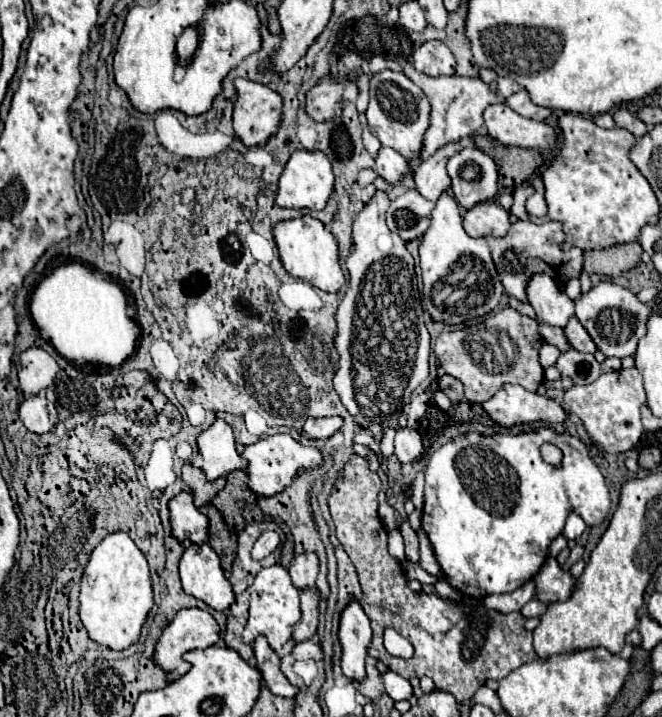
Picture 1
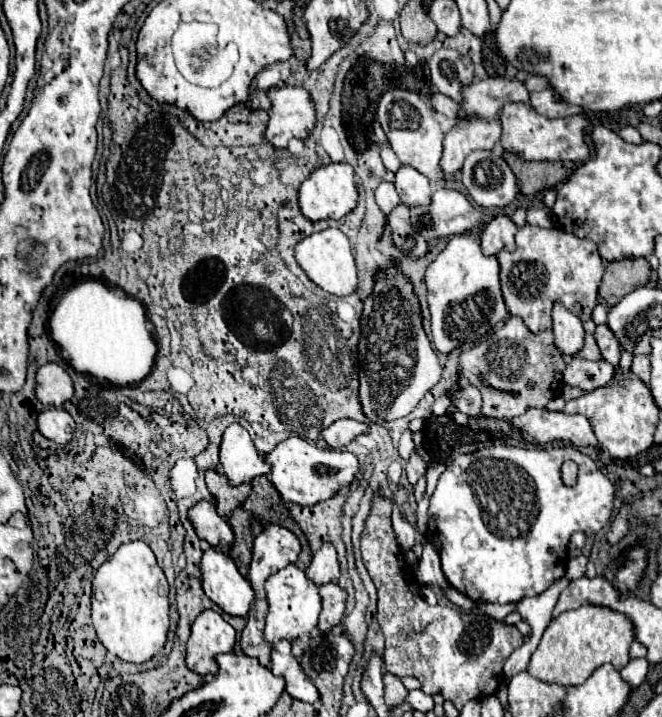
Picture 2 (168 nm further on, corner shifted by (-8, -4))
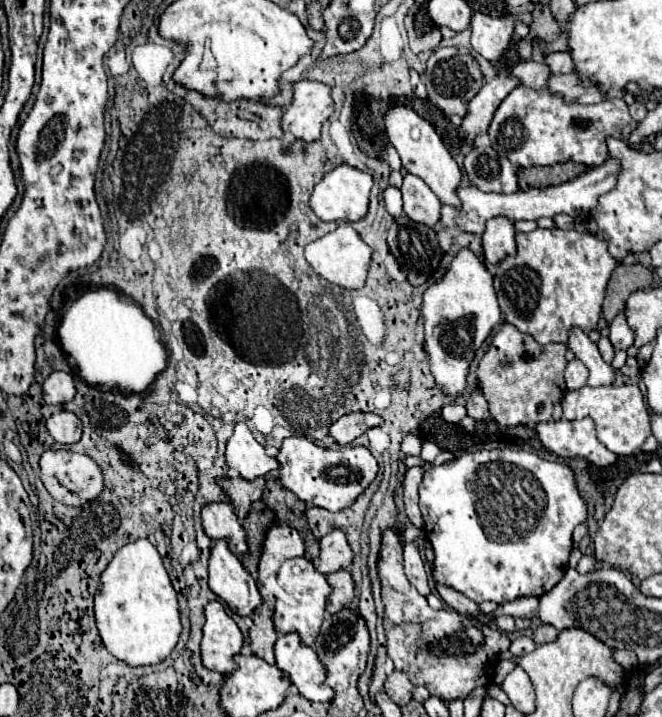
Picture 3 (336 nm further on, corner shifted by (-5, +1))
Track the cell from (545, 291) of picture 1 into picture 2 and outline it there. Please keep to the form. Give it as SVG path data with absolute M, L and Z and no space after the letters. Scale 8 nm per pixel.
M560 303L554 305L554 337L556 337L556 347L562 355L576 355L584 347L584 329L582 321L568 309L564 309Z

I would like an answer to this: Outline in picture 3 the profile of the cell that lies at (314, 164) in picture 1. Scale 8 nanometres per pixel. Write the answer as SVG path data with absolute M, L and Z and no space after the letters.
M341 164L337 168L333 168L331 172L327 172L319 184L315 184L311 198L309 198L309 206L311 210L317 214L317 218L331 222L331 220L345 220L345 222L353 222L353 220L361 220L367 214L367 204L369 204L369 190L373 186L373 178L367 172L361 172L353 166Z

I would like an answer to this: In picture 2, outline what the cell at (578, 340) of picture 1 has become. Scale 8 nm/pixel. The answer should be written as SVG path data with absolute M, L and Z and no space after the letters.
M608 325L596 327L594 337L596 337L596 343L598 343L600 351L602 351L602 359L610 361L612 365L618 365L620 355L622 355L622 349L620 349L618 339L614 337L614 333L610 333L610 327Z

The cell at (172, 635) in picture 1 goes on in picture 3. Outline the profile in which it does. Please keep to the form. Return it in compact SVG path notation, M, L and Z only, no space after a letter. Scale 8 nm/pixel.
M219 602L205 606L201 638L201 662L205 668L227 674L235 670L235 654L243 646L243 634Z

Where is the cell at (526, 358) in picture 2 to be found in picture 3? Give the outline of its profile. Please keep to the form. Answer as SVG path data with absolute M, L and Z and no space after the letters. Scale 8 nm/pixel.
M505 322L503 328L493 336L477 366L479 388L489 402L491 418L501 426L535 426L539 422L551 420L553 406L561 402L565 392L565 352L565 344L543 346L531 334L523 334L513 324Z

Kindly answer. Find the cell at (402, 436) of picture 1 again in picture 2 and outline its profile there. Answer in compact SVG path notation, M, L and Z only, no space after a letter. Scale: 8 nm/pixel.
M412 453L410 461L406 463L406 475L408 475L410 485L416 485L416 481L424 475L424 471L426 471L426 463L420 459L418 453Z

